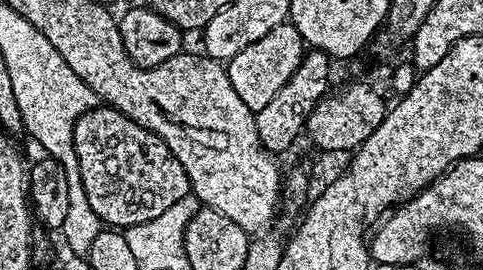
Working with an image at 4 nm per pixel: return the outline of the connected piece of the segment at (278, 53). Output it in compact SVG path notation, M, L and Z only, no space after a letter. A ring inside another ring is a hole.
M292 23L275 27L275 31L267 31L263 39L251 43L251 47L243 47L239 55L227 62L231 87L235 87L239 99L243 99L249 109L256 111L267 107L267 102L277 94L279 87L283 87L283 83L295 75L295 69L305 58L306 52L305 40Z

